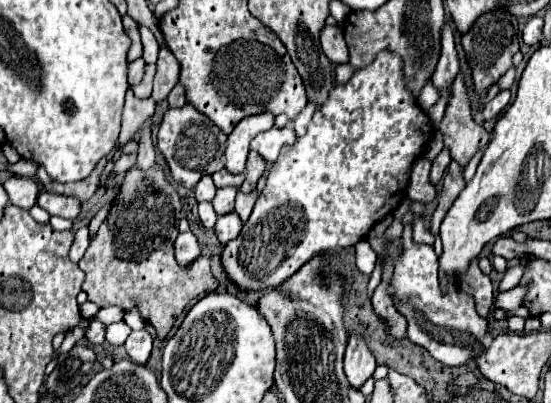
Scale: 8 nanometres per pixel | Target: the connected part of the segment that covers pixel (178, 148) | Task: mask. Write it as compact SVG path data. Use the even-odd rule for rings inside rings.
M184 104L182 108L168 108L164 112L162 124L158 128L156 146L164 154L172 178L184 188L194 188L202 176L214 174L216 170L224 168L226 134L210 118L198 112L192 104Z

